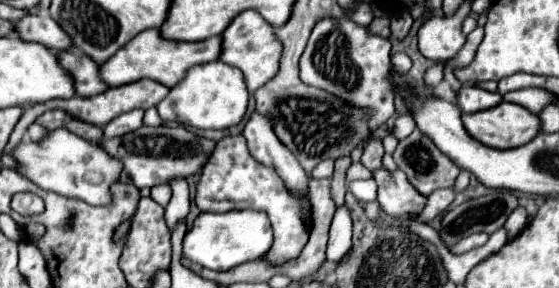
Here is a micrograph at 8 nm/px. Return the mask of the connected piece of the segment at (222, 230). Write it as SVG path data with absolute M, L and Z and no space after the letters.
M232 210L232 212L202 212L192 230L184 236L184 258L204 268L226 272L250 260L260 260L272 246L272 226L266 212Z

